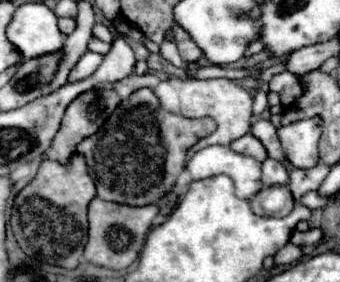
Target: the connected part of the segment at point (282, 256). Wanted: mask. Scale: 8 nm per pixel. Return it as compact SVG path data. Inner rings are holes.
M286 243L276 255L274 255L274 265L290 265L294 261L298 261L302 257L302 251L300 247L292 245L292 243Z

